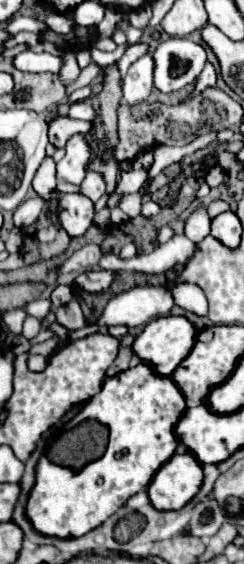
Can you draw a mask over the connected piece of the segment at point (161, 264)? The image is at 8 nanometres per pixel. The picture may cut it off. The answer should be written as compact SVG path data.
M173 236L169 242L155 248L151 254L137 254L129 260L121 260L113 254L103 254L99 266L105 270L129 270L145 274L163 274L175 264L185 264L195 252L195 244L185 236Z

